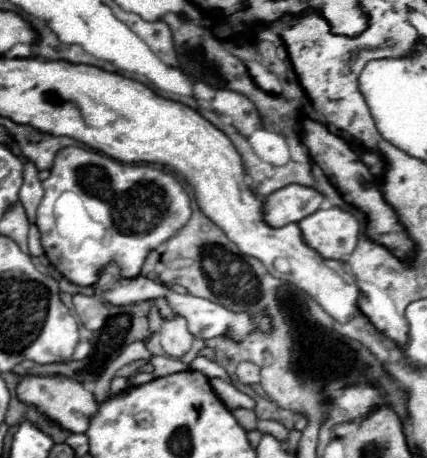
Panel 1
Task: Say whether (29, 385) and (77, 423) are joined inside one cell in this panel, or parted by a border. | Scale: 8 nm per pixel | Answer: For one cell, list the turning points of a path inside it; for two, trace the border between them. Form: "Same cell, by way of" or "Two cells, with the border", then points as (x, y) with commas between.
Same cell, by way of (51, 407)

